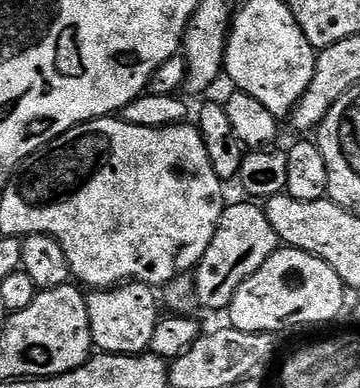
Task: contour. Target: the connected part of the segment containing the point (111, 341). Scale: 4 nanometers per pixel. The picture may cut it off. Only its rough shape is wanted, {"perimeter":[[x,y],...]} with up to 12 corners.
{"perimeter":[[130,281],[86,297],[92,345],[142,355],[161,319],[156,292]]}

